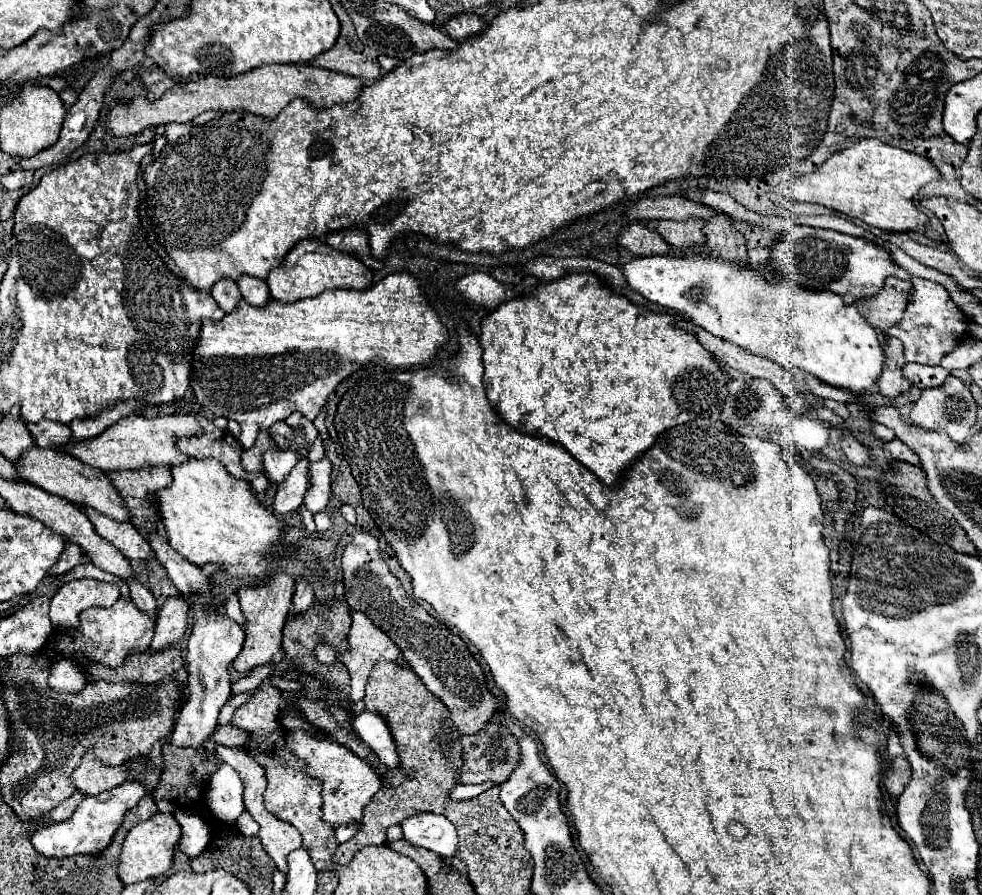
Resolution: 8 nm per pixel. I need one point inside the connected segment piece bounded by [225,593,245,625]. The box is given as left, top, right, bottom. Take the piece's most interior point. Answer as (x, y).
(232, 608)

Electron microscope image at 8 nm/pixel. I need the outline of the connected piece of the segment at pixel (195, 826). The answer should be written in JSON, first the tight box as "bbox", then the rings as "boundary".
{"bbox":[173,809,209,857],"boundary":[[[177,809],[173,813],[177,823],[181,825],[181,839],[177,843],[177,851],[187,857],[197,857],[209,843],[209,825],[195,813]]]}

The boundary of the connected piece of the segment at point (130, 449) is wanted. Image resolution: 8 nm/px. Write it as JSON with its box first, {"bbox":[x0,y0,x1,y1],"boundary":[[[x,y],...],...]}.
{"bbox":[63,417,199,471],"boundary":[[[125,417],[107,427],[99,437],[85,439],[85,441],[69,441],[63,449],[65,453],[71,453],[85,465],[91,465],[101,471],[121,471],[121,469],[139,469],[143,465],[179,465],[179,461],[187,461],[185,455],[177,453],[175,449],[175,437],[187,437],[187,433],[199,433],[199,425],[195,425],[195,417]]]}

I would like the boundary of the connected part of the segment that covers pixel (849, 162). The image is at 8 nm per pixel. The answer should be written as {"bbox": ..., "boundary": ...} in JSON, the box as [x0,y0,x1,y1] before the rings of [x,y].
{"bbox":[773,139,939,231],"boundary":[[[861,139],[857,141],[853,147],[843,149],[835,155],[831,155],[819,169],[815,169],[813,173],[805,173],[805,175],[797,175],[789,181],[779,183],[773,191],[785,195],[789,201],[809,201],[809,203],[819,203],[827,209],[845,213],[851,219],[861,219],[871,227],[879,227],[883,231],[913,231],[917,229],[917,225],[927,225],[927,215],[921,213],[915,205],[913,205],[913,197],[917,195],[917,191],[929,183],[939,179],[939,171],[925,159],[919,157],[917,153],[907,153],[899,147],[881,143],[879,139]]]}

